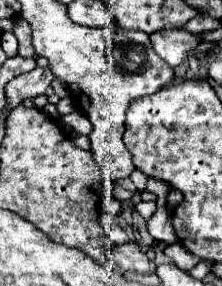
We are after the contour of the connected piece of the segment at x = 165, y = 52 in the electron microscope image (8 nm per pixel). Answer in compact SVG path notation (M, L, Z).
M161 30L151 36L151 44L155 52L171 66L179 66L185 62L191 50L195 50L201 44L201 34L193 34L187 30Z

